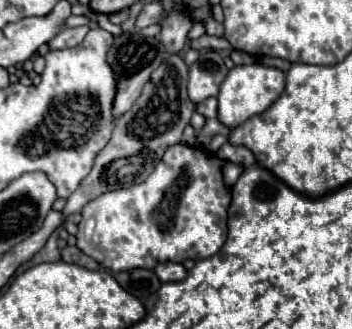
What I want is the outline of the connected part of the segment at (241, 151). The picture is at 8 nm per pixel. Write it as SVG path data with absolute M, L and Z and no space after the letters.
M225 143L219 151L217 151L219 157L231 161L231 163L243 163L245 167L251 167L255 163L255 155L243 147L243 145L233 145L233 143Z

